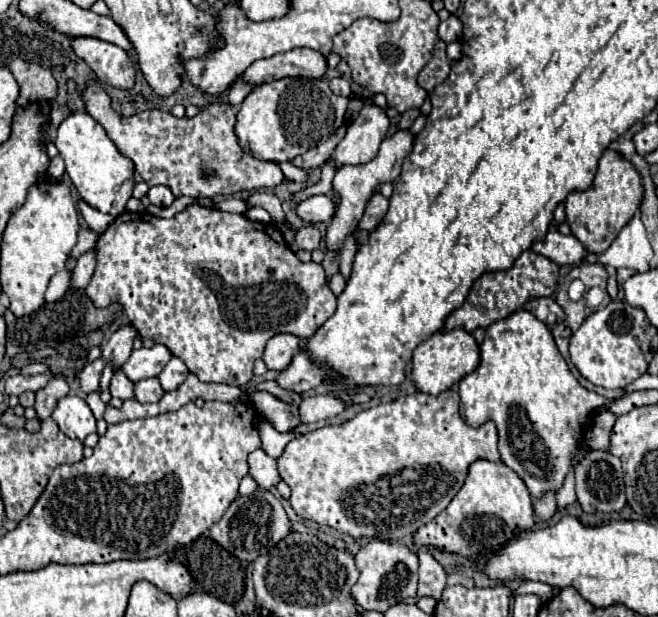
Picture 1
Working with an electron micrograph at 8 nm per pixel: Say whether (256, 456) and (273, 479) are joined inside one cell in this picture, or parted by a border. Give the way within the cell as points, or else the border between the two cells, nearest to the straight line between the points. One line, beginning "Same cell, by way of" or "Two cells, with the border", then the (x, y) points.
Same cell, by way of (269, 467)

